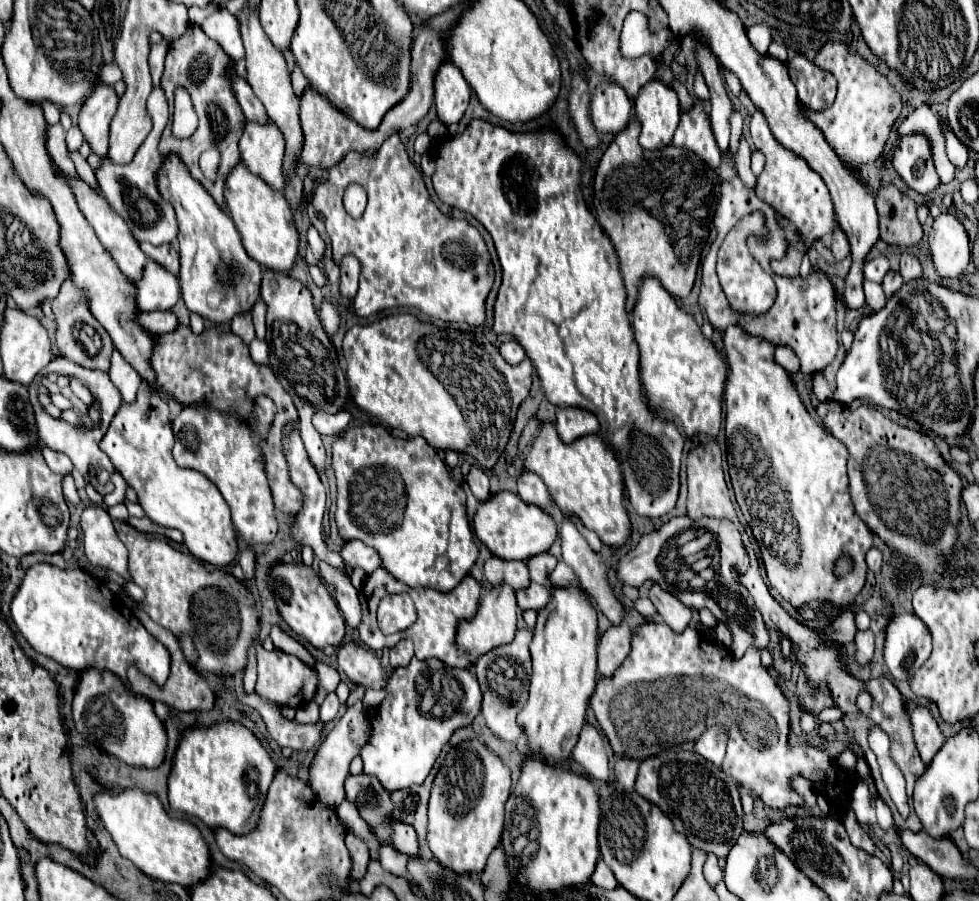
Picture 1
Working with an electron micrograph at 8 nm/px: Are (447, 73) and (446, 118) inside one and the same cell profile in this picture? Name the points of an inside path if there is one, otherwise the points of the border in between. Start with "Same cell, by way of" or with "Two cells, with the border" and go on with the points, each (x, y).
Same cell, by way of (443, 77)

